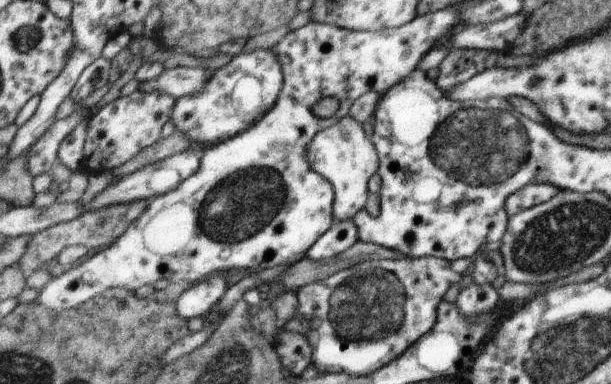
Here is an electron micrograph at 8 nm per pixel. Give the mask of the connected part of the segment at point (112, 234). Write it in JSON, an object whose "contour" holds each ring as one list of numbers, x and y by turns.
{"contour":[[149,200,133,204,120,204,113,207,108,206,107,208,90,212,86,214,85,217,77,217,77,219,73,219,73,221,59,223,59,225,53,228,45,229,45,231,31,237,30,247,27,247,25,255,21,257,17,266,24,269,26,277,28,278,31,272,37,271,37,269,47,268,48,262,50,260,57,260,59,255,62,254,67,247,82,246,91,249,91,251,93,251,93,249,97,249,98,251,106,249,112,244,115,244,115,239,119,240,126,234,127,229,129,229,131,225,142,218,143,213,148,207,148,201]]}

